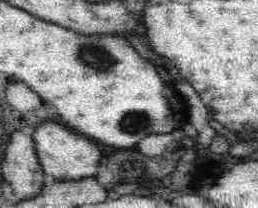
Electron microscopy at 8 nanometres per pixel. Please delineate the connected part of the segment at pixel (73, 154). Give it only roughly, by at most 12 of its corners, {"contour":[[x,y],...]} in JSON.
{"contour":[[49,119],[31,137],[46,179],[97,174],[101,150]]}

